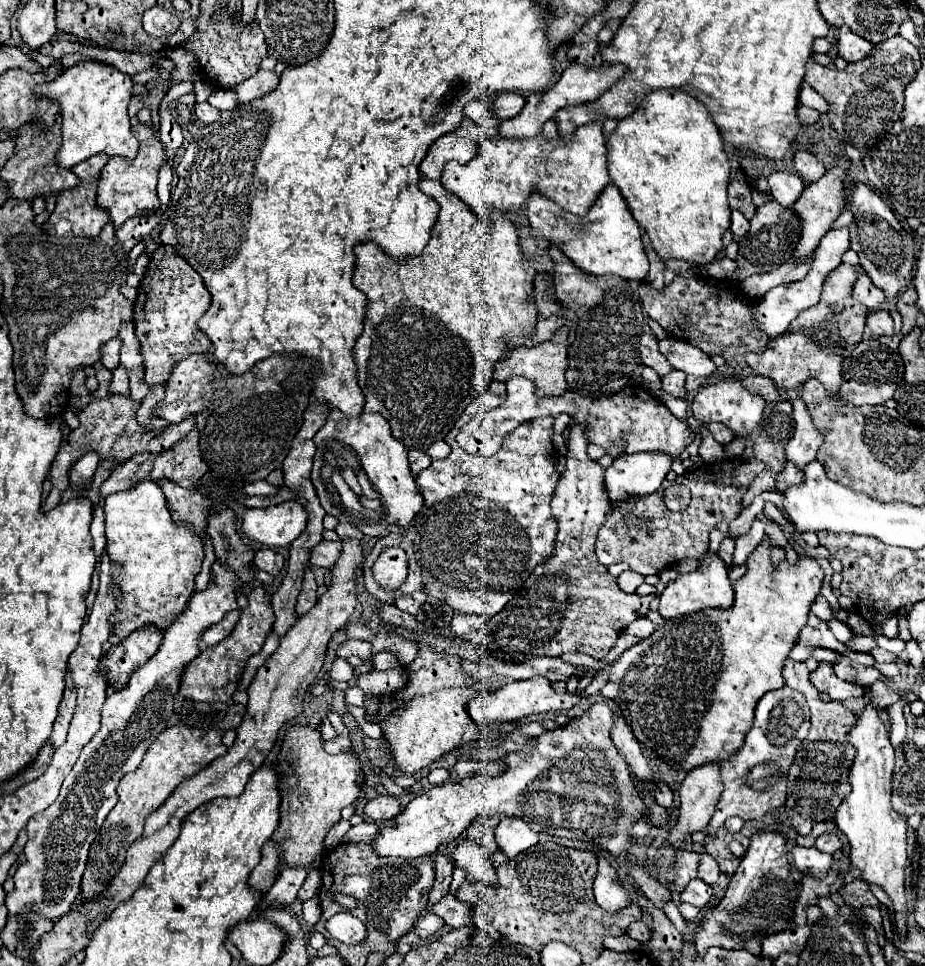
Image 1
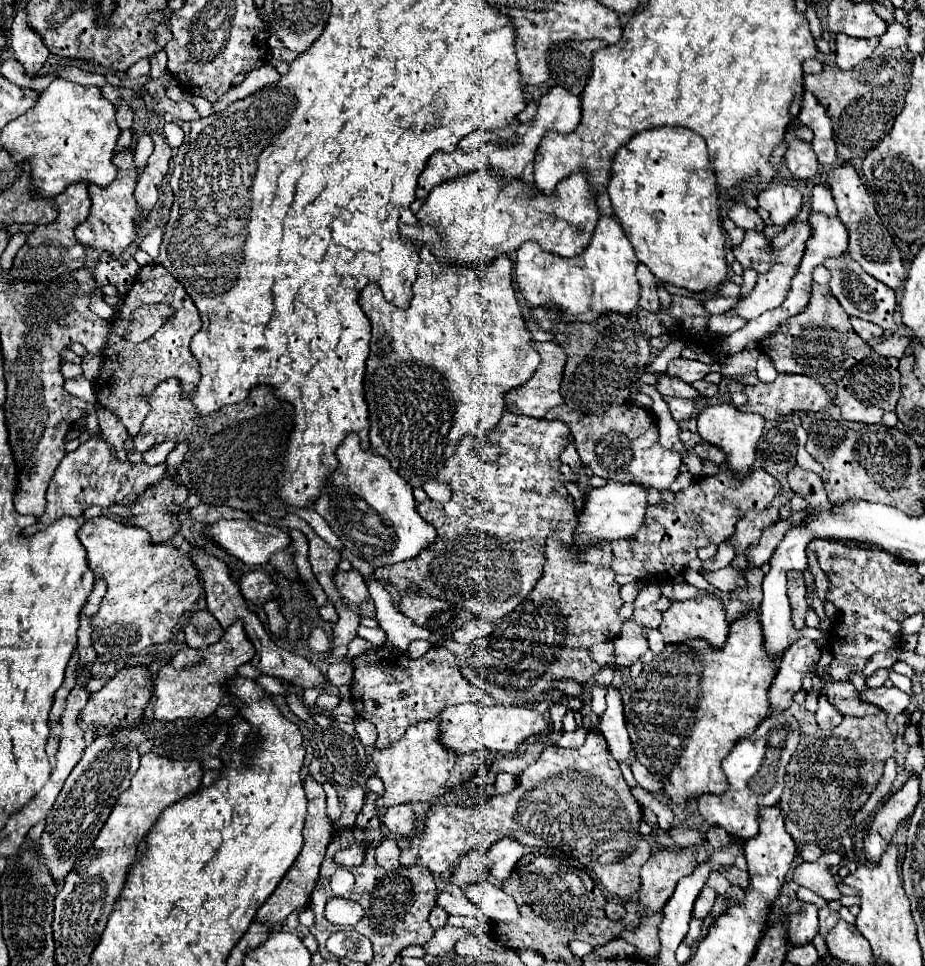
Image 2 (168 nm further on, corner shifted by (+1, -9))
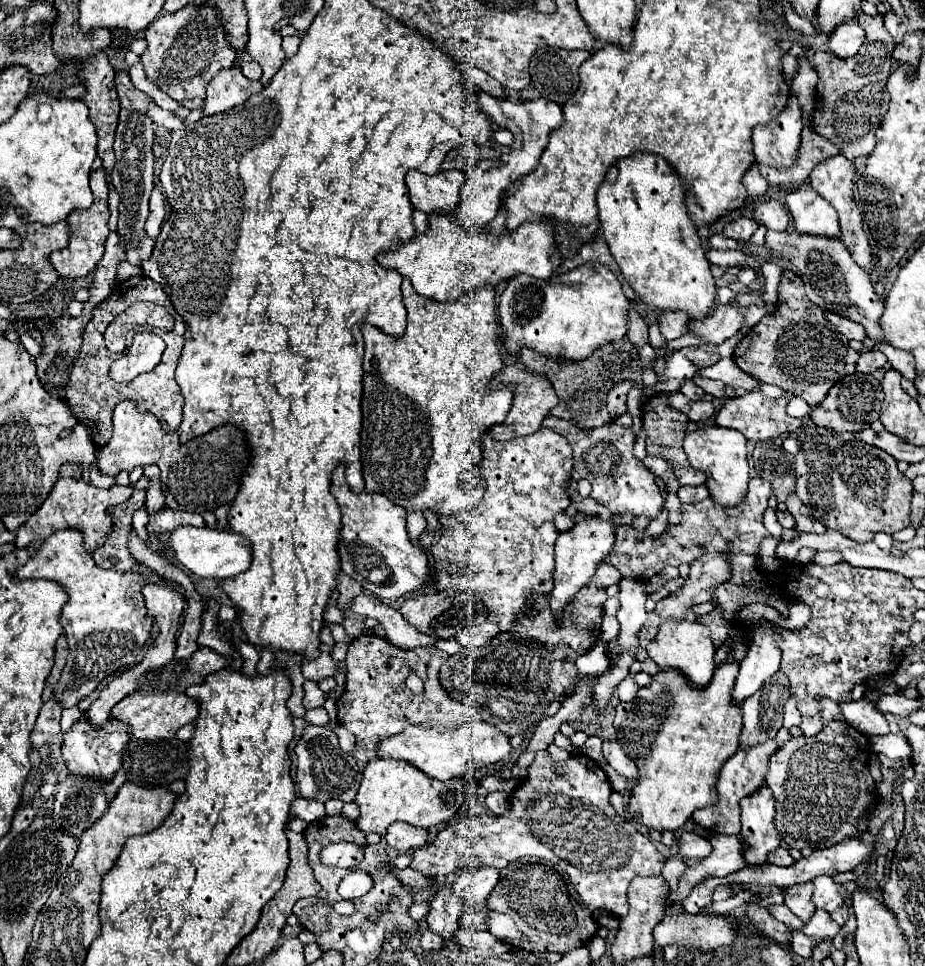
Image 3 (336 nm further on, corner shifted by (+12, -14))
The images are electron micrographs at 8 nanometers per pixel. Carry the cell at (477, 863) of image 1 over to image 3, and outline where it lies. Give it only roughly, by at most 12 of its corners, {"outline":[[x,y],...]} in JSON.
{"outline":[[488,911],[488,931],[496,939],[524,941],[526,935],[502,913]]}

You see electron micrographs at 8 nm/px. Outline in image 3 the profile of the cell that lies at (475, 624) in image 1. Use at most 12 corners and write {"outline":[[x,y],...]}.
{"outline":[[496,623],[466,627],[456,641],[464,647],[482,647],[500,633]]}

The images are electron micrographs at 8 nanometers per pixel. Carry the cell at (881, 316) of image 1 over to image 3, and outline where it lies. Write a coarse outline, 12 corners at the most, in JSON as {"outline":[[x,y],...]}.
{"outline":[[826,311],[826,319],[848,339],[864,341],[860,323]]}

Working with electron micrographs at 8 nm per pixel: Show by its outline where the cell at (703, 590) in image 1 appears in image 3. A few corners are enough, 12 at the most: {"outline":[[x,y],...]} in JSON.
{"outline":[[664,621],[648,657],[704,689],[714,675],[710,631]]}

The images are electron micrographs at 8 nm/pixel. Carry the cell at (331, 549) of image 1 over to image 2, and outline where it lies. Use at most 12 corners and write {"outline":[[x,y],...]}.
{"outline":[[335,570],[333,580],[341,596],[361,604],[369,598],[357,570]]}

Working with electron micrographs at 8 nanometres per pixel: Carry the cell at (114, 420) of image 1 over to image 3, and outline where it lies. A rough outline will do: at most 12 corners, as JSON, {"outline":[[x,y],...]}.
{"outline":[[62,477],[50,499],[22,527],[14,545],[26,549],[60,529],[84,533],[92,553],[106,541],[106,509],[134,487],[96,489]]}

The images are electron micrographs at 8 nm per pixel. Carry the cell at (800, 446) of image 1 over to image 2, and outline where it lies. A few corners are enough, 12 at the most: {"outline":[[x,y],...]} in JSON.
{"outline":[[799,464],[789,470],[791,490],[809,506],[831,506],[821,476]]}

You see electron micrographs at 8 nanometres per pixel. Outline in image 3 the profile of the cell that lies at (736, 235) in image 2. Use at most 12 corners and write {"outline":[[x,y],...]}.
{"outline":[[712,235],[710,245],[716,249],[736,249],[738,243],[726,235]]}

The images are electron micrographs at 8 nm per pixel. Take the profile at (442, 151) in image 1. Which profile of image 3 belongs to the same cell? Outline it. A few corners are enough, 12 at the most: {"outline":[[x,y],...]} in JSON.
{"outline":[[462,171],[406,173],[408,197],[426,215],[456,209]]}

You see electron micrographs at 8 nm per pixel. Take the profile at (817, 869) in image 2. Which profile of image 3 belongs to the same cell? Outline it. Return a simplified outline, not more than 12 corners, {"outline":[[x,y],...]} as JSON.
{"outline":[[816,877],[812,901],[832,913],[844,905],[832,877]]}

